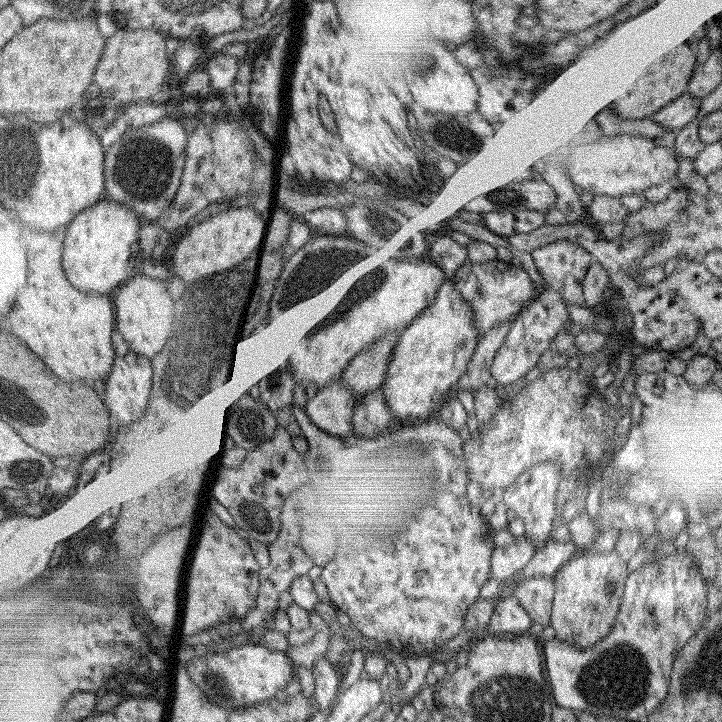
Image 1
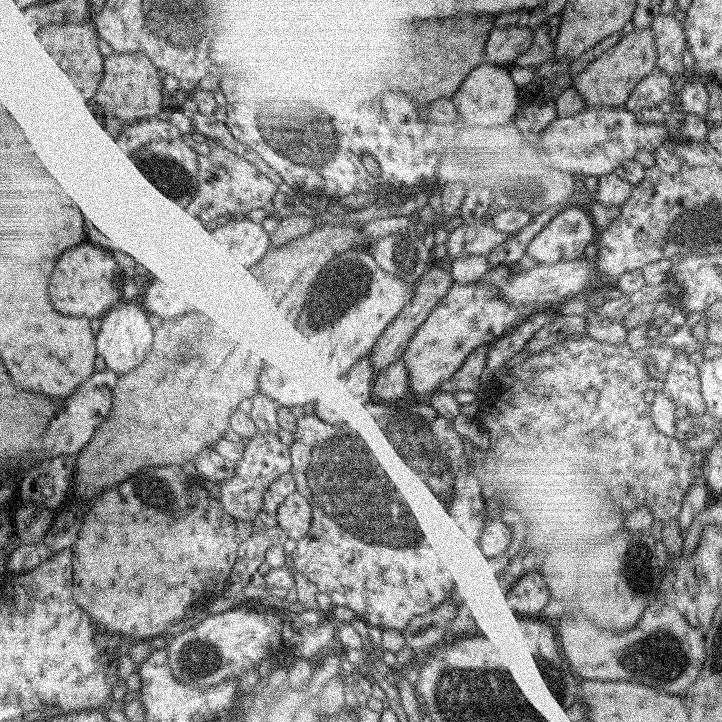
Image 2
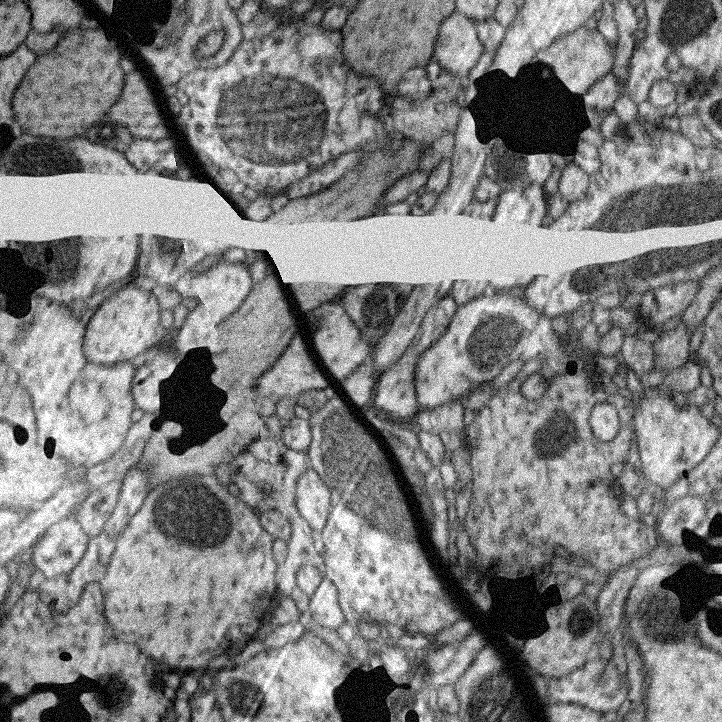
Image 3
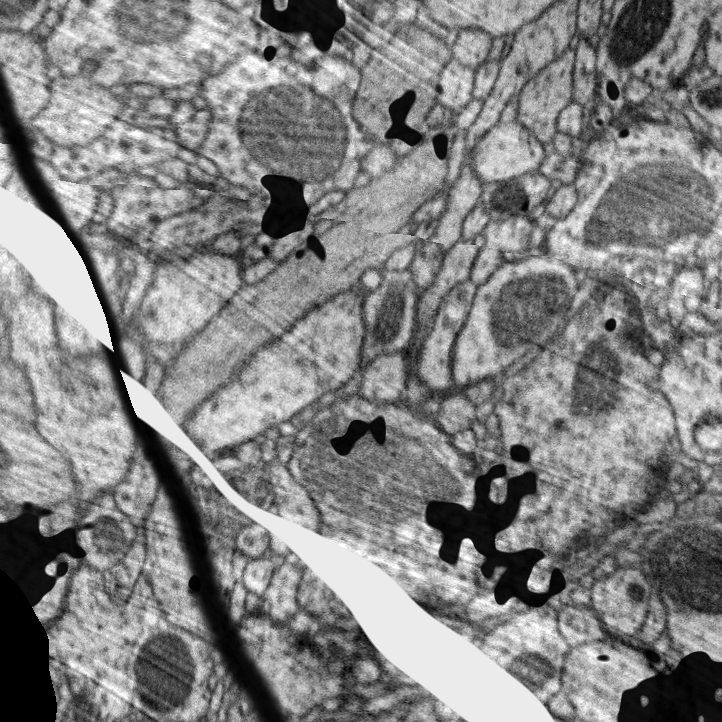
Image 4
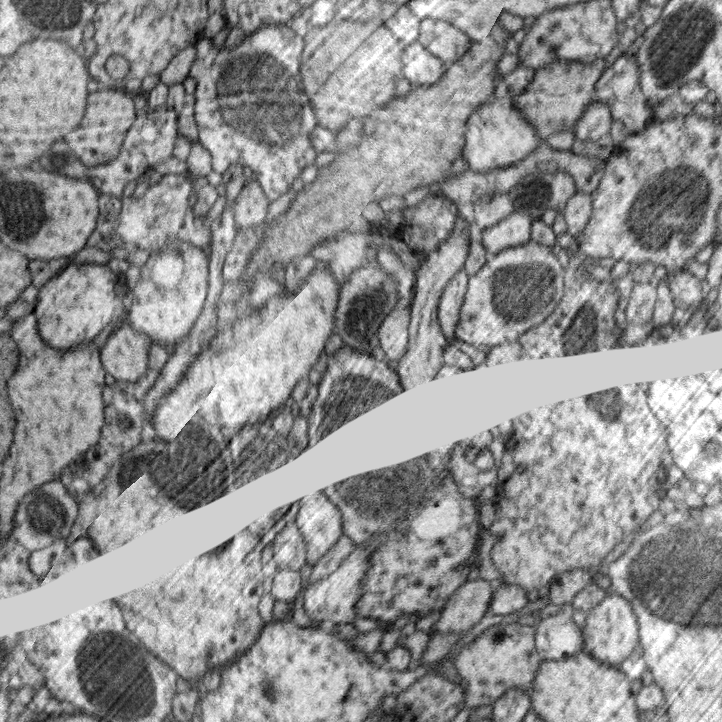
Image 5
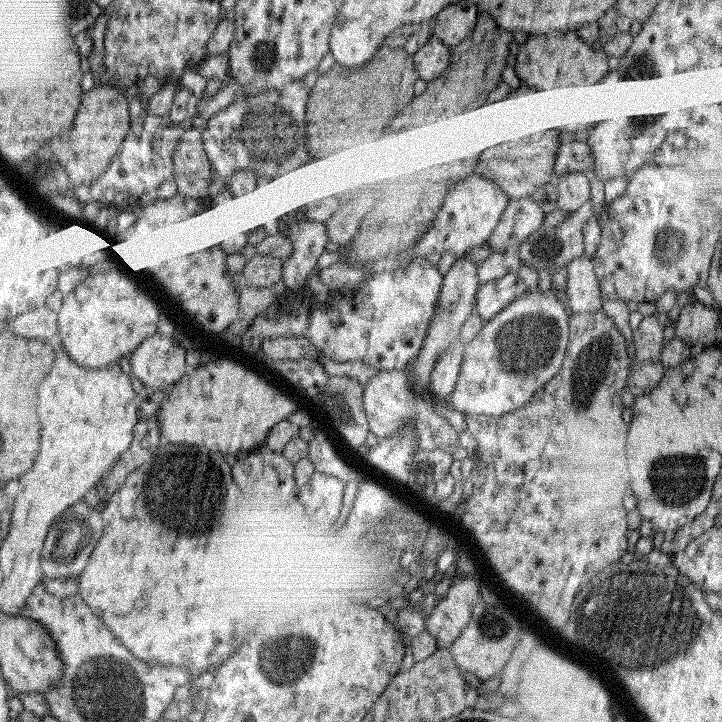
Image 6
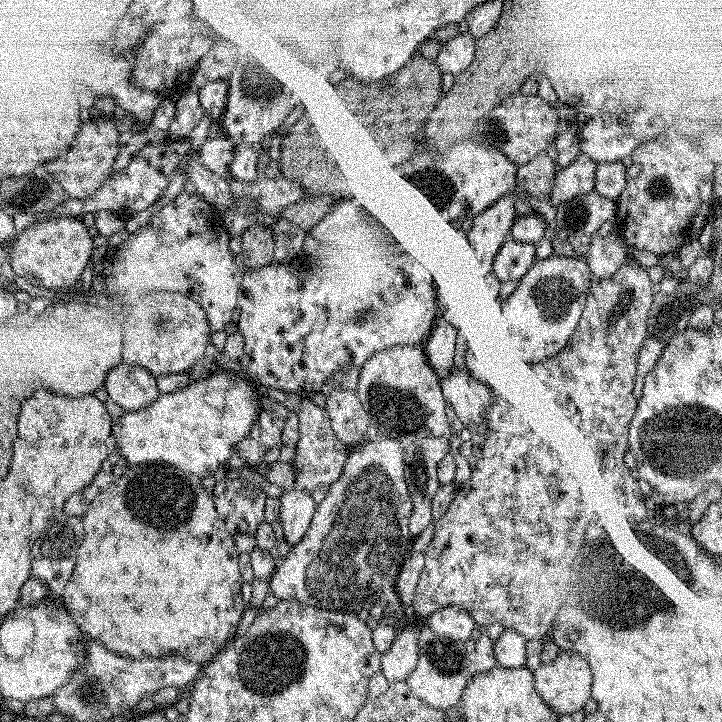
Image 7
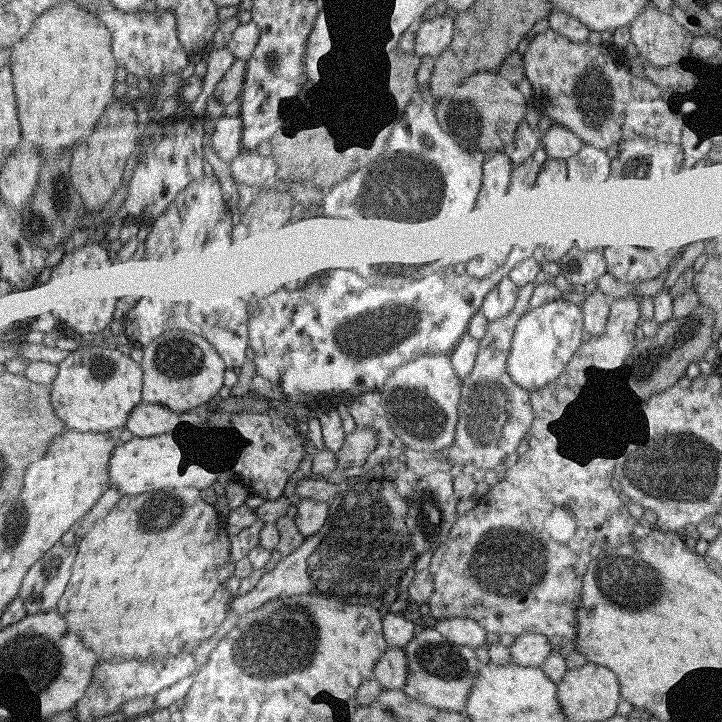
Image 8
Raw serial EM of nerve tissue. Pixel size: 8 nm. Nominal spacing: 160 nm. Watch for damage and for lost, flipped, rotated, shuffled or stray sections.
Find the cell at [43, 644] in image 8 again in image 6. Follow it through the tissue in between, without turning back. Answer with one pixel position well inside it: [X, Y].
[26, 651]

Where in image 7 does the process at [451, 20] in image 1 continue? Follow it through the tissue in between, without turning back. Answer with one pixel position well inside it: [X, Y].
[485, 18]

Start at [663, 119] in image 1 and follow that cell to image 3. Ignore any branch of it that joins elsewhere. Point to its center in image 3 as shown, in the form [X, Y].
[604, 96]

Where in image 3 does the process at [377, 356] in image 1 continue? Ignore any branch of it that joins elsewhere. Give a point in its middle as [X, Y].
[558, 6]

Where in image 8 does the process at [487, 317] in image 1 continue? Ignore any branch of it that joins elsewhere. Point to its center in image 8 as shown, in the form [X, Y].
[645, 170]

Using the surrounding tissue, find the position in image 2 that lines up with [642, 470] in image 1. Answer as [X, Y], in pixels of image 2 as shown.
[663, 430]

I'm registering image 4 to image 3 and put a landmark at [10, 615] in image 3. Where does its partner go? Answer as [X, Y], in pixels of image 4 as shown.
[77, 605]

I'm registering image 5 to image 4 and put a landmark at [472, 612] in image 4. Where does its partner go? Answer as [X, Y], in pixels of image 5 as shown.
[450, 631]

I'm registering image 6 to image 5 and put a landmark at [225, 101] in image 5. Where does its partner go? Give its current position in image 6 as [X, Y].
[236, 133]

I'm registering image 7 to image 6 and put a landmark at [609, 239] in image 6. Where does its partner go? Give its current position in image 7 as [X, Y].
[626, 205]

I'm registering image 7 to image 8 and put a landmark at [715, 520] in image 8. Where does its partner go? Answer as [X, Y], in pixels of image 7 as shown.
[710, 499]

